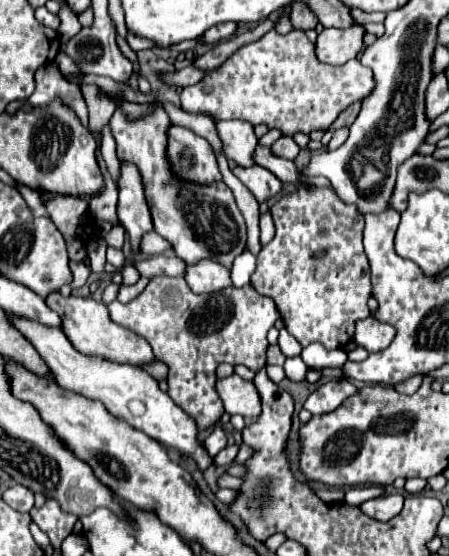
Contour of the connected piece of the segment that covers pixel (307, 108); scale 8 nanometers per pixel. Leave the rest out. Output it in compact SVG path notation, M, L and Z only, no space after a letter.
M276 30L262 36L258 42L244 46L236 54L232 54L222 68L212 70L202 82L194 86L186 86L180 92L182 110L206 114L216 120L230 120L230 118L244 118L252 124L266 124L268 128L278 128L282 134L292 136L294 132L310 134L312 130L330 128L336 116L348 108L352 102L362 100L374 88L372 70L362 66L360 60L350 60L344 66L326 66L314 58L314 44L306 38L302 30L292 30L290 34L282 36Z

